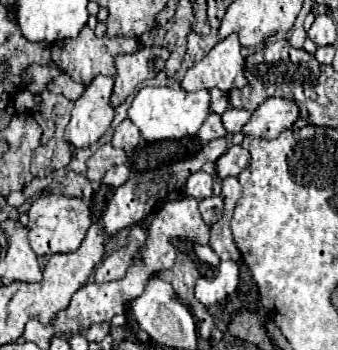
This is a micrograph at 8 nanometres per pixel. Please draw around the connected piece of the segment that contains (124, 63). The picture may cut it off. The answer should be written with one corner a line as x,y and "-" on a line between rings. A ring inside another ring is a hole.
140,47
132,55
118,55
110,105
118,107
128,95
136,91
136,85
156,77
156,73
164,69
168,55
170,53
164,47

